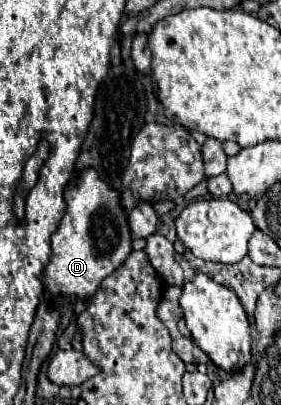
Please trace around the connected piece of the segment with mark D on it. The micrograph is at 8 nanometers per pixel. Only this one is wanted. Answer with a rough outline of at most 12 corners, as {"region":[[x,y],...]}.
{"region":[[93,168],[67,186],[41,280],[89,298],[131,252],[119,192]]}

